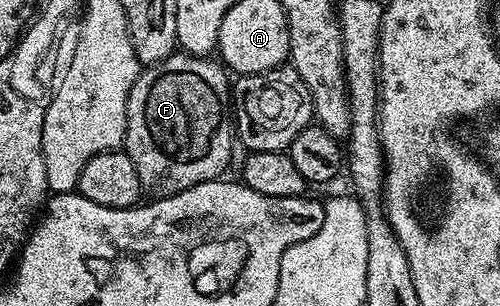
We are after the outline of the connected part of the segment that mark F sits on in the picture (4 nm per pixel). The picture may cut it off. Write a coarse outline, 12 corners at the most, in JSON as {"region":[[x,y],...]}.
{"region":[[175,52],[147,65],[124,149],[147,195],[225,175],[232,82]]}

